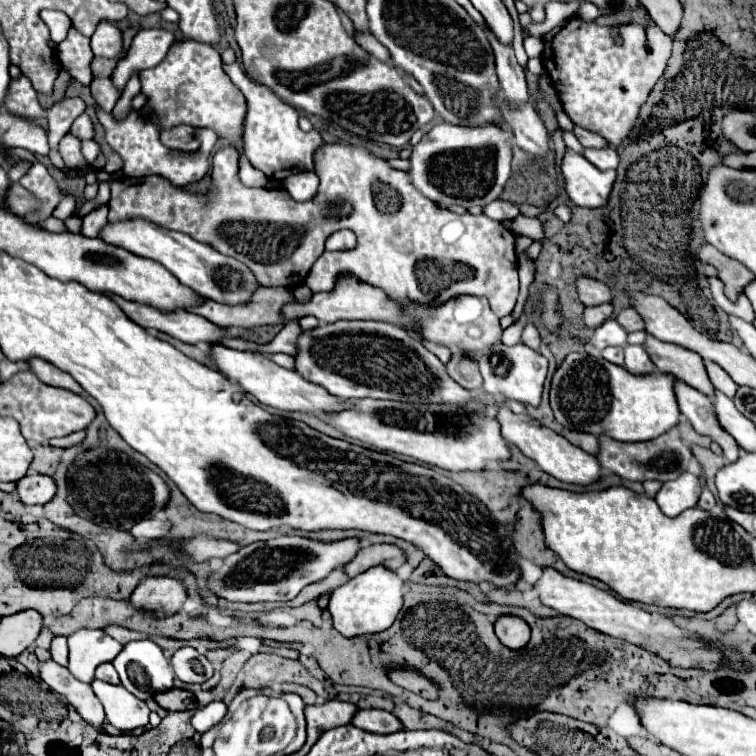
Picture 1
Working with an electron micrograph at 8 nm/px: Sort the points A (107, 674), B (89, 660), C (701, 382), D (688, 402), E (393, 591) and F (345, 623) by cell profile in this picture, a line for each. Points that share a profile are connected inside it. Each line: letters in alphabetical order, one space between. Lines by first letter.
A
B
C
D
E F

